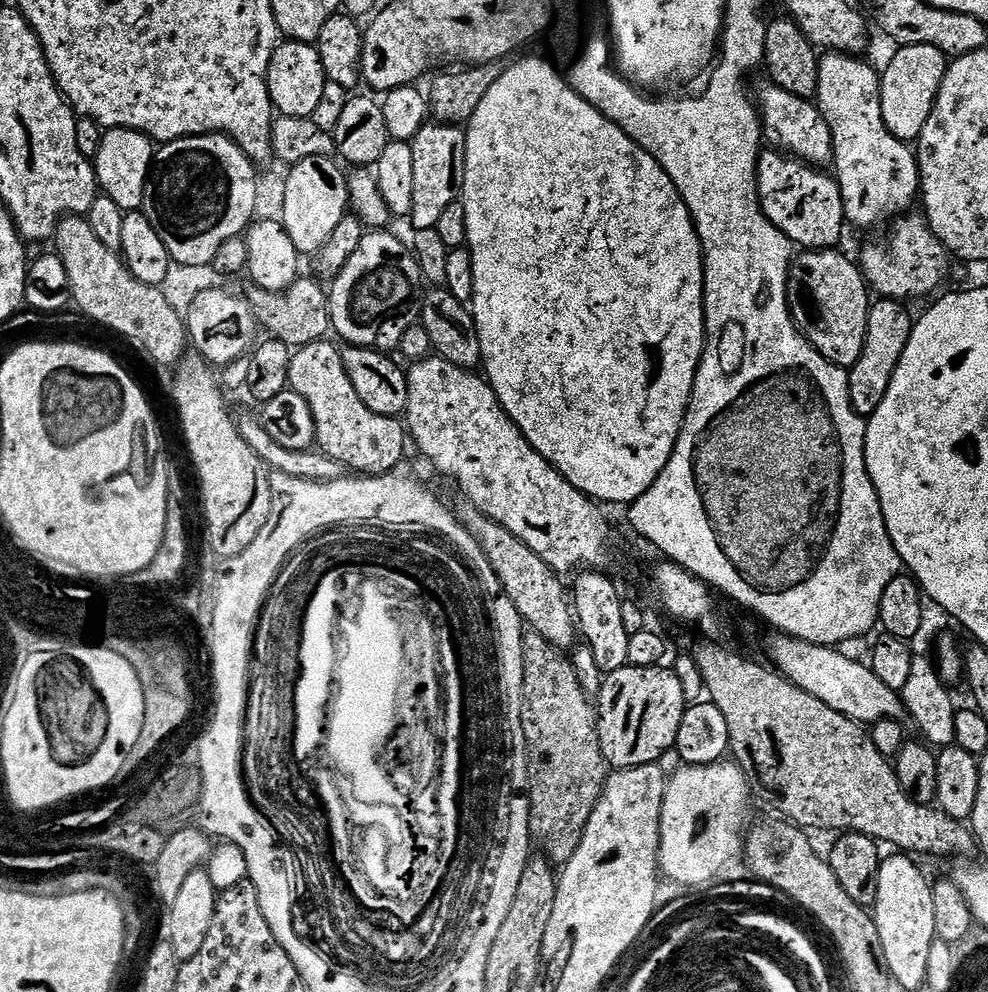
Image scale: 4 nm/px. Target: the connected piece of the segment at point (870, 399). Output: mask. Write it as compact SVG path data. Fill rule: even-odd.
M877 299L868 310L868 325L866 326L866 342L862 346L862 354L854 366L847 369L848 373L848 397L852 403L852 409L859 416L870 417L878 406L882 406L882 398L886 398L886 390L890 386L890 378L902 358L902 350L906 350L906 342L912 333L913 317L908 317L908 312L899 300Z

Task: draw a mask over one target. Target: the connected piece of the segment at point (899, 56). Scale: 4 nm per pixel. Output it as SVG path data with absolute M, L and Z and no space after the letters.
M906 45L897 47L888 64L888 69L880 76L880 106L886 130L894 138L905 142L920 139L922 126L930 118L930 110L936 101L940 83L949 61L940 49L932 45Z

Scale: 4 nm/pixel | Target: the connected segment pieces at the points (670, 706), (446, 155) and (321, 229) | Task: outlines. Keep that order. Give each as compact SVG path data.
M625 666L617 672L607 673L598 695L596 722L605 761L613 769L634 768L663 761L663 756L676 747L685 709L684 684L668 666Z
M428 122L411 140L414 173L408 220L416 229L433 231L442 212L459 199L464 183L466 136L467 133L459 125Z
M328 154L322 158L306 158L287 169L288 181L284 184L282 223L300 254L317 253L349 211L346 172L332 159Z

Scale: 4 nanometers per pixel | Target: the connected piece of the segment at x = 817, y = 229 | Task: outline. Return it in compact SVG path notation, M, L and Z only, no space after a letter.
M764 150L760 153L760 161L756 163L756 192L760 196L760 210L766 214L768 221L786 238L792 241L793 245L804 250L832 250L837 247L840 235L846 229L844 219L844 203L840 193L840 185L836 183L827 171L819 167L805 164L796 157L787 155L779 150Z

